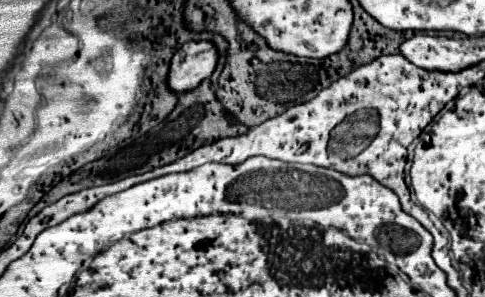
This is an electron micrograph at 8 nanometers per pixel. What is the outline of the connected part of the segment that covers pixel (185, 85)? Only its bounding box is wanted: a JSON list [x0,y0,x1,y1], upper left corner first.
[168,42,218,94]

